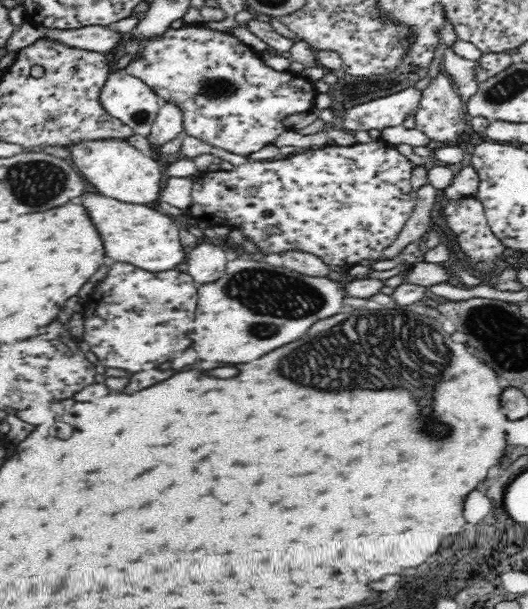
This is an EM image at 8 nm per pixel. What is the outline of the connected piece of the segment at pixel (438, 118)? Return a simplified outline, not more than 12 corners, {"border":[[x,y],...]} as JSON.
{"border":[[441,73],[422,91],[414,127],[456,145],[469,128],[464,96]]}

